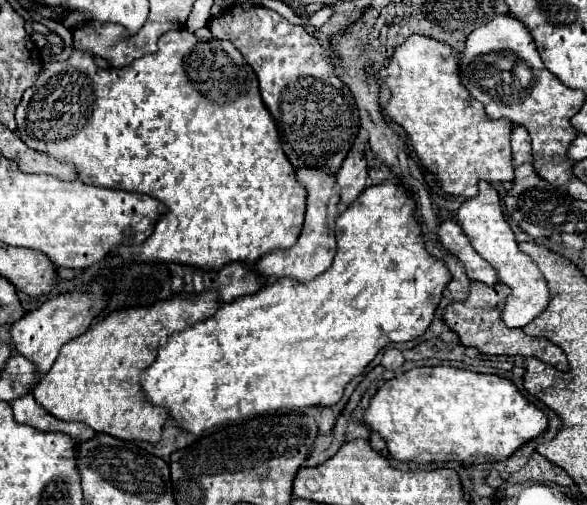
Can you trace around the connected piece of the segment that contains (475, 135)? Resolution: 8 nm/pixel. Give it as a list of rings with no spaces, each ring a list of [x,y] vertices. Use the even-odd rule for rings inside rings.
[[[413,35],[409,37],[401,47],[395,49],[393,57],[389,59],[389,65],[379,71],[379,79],[383,85],[391,89],[391,101],[387,103],[385,115],[397,121],[409,135],[411,145],[419,157],[419,161],[425,165],[427,171],[435,173],[441,181],[441,189],[449,195],[465,195],[473,197],[477,195],[477,183],[479,181],[513,181],[513,155],[511,155],[511,131],[513,123],[509,119],[489,119],[485,115],[485,109],[477,99],[469,95],[469,89],[461,83],[459,77],[459,53],[451,51],[449,45]]]

